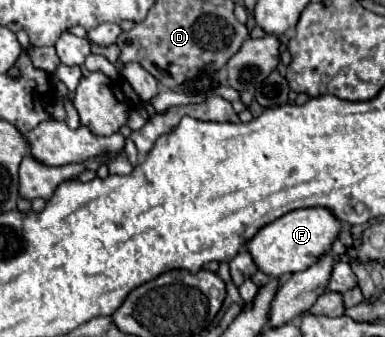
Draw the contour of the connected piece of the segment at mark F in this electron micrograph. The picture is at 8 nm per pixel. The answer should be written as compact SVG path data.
M326 207L296 209L260 229L258 235L248 243L248 251L252 253L252 257L256 257L260 271L278 279L312 267L320 257L330 253L332 243L340 237L342 231L344 223L336 219L336 215Z

